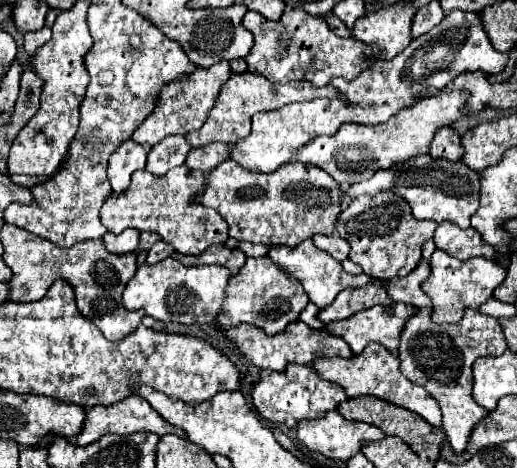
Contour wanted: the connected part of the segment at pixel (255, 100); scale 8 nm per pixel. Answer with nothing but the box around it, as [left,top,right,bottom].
[186,71,336,147]

